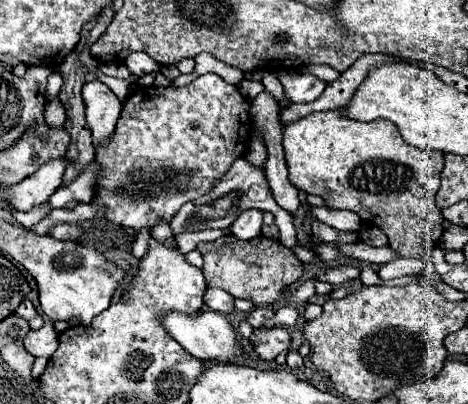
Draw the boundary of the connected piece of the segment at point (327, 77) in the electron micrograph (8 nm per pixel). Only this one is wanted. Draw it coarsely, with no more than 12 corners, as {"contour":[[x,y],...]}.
{"contour":[[305,66],[301,72],[321,78],[325,82],[339,78],[337,70],[329,66]]}

